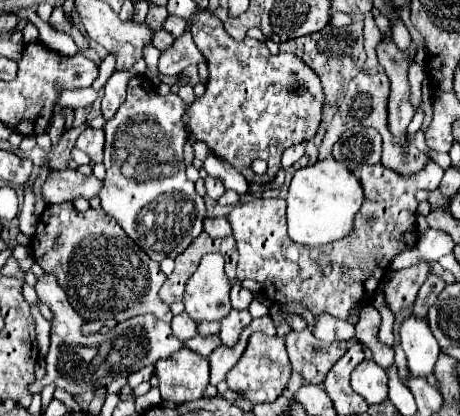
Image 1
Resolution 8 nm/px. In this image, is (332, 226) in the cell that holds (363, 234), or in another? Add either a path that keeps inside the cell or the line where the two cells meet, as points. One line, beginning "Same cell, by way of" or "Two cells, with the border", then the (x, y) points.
Two cells, with the border (328, 247), (331, 242), (347, 237), (351, 230), (354, 230), (355, 214), (361, 212), (364, 192), (355, 172)

